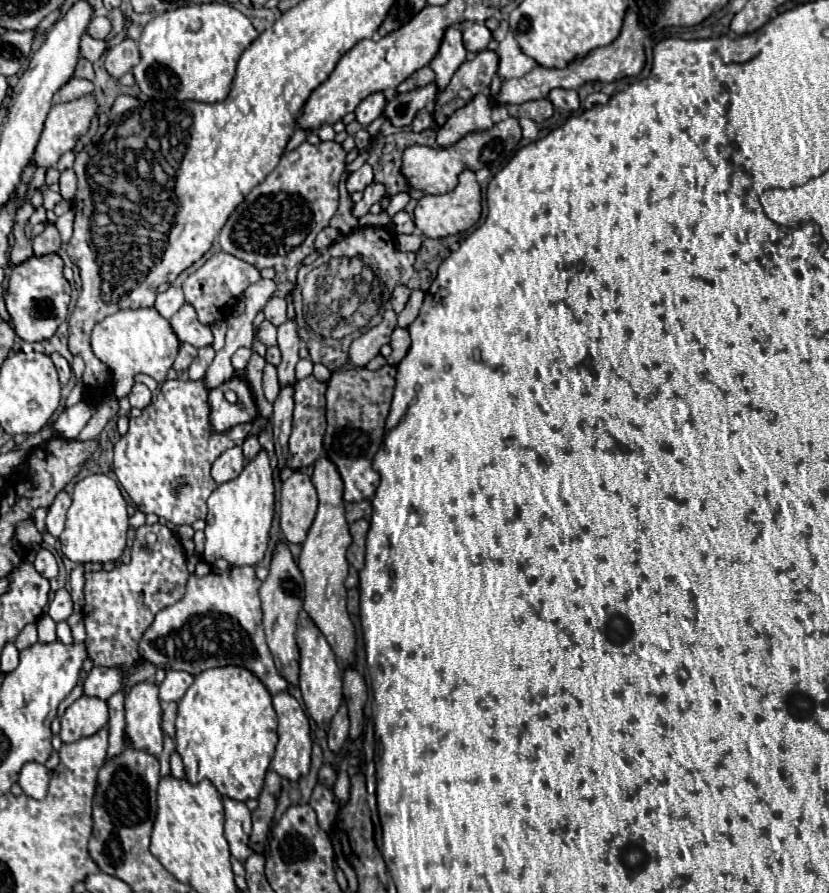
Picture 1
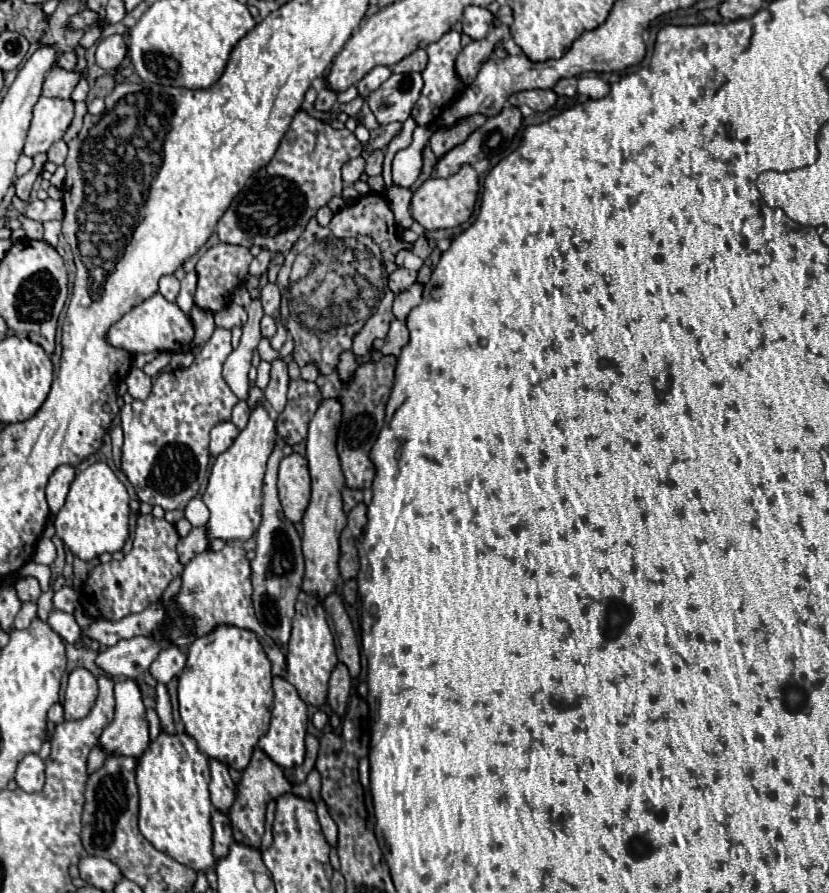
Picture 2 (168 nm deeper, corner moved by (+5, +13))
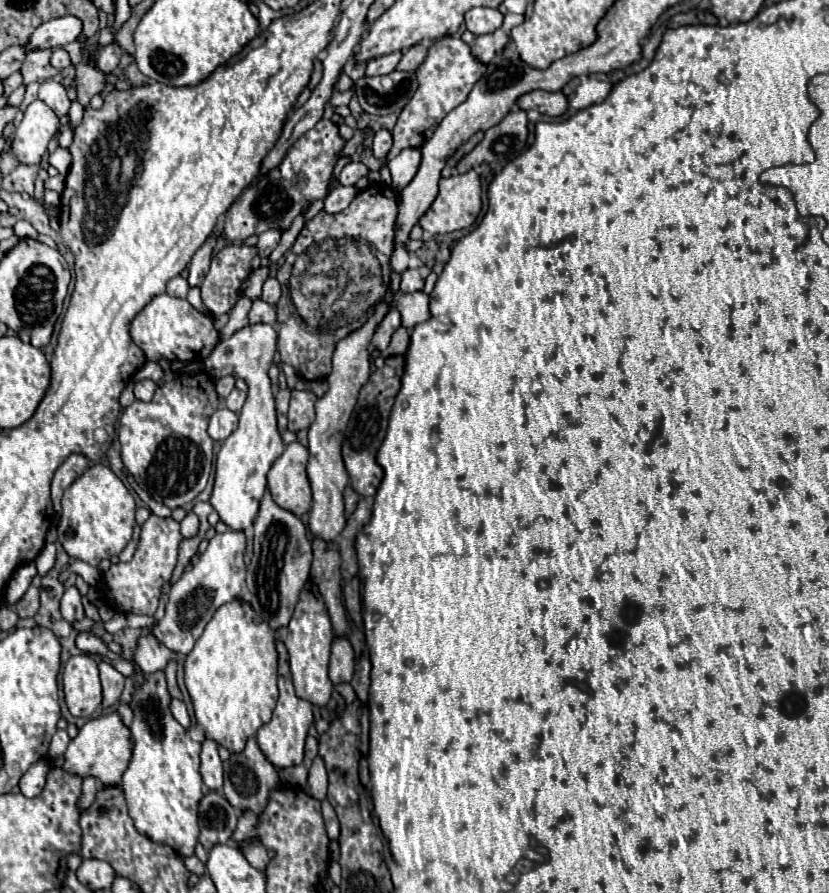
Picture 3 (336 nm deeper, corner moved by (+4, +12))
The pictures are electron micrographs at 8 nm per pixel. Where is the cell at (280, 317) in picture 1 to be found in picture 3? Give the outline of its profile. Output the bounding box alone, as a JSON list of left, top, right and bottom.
[262,277,280,305]

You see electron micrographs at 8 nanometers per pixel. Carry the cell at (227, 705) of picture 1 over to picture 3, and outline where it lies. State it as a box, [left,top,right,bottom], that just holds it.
[184,599,278,753]

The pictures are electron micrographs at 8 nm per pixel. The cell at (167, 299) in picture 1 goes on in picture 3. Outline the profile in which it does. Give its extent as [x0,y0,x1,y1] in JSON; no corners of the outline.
[166,277,188,297]

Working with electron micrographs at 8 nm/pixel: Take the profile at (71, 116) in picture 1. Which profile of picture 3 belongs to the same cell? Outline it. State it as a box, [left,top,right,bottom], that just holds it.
[12,99,60,165]

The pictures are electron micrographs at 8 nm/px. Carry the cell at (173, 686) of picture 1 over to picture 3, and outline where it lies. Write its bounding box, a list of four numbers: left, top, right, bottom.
[134,635,186,673]

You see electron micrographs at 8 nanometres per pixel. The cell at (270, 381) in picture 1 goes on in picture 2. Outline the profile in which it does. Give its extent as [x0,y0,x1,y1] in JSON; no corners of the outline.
[255,360,271,390]

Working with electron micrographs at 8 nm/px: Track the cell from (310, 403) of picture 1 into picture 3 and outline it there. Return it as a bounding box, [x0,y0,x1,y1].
[288,391,316,433]

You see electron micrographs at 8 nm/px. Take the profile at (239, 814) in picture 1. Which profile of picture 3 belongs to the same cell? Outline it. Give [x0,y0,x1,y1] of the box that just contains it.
[200,741,224,791]

